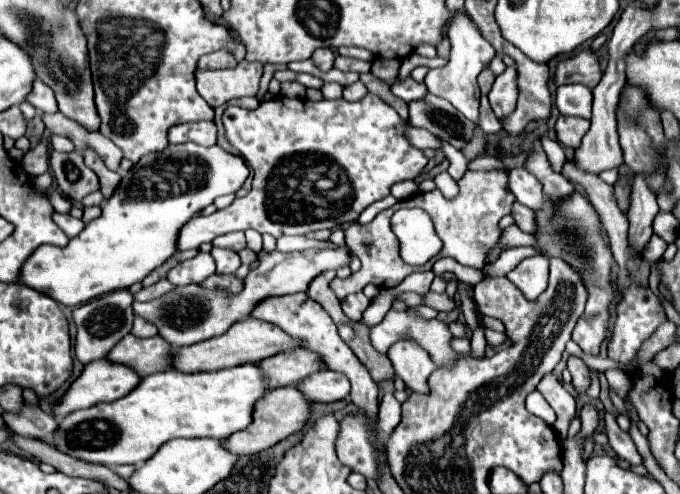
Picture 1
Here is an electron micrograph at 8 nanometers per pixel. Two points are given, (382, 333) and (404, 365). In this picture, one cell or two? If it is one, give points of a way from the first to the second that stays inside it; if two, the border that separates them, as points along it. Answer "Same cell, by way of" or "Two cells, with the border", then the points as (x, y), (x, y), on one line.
Two cells, with the border (386, 354), (395, 342), (399, 340), (412, 341), (412, 343), (417, 343), (424, 351), (427, 351), (431, 360), (436, 364), (436, 369)

